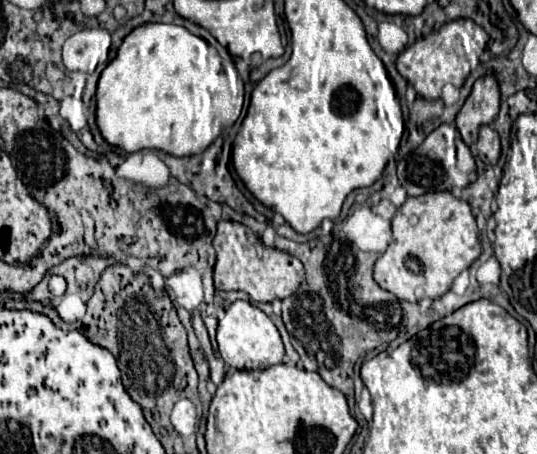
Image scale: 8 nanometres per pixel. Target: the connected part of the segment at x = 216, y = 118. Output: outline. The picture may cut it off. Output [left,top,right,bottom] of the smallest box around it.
[97,24,243,156]

